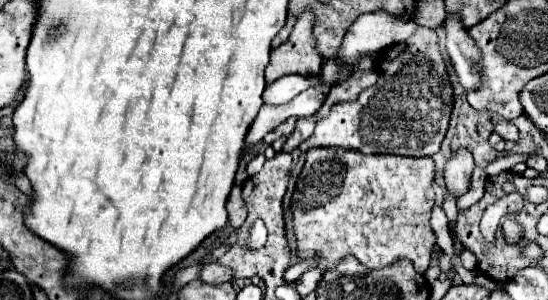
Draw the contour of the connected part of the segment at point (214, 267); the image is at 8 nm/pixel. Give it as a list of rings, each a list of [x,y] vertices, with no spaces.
[[[211,262],[211,264],[205,264],[205,266],[201,268],[199,280],[201,280],[201,282],[207,282],[207,284],[229,282],[229,280],[231,280],[231,272],[229,272],[225,266],[219,266],[217,262]]]

